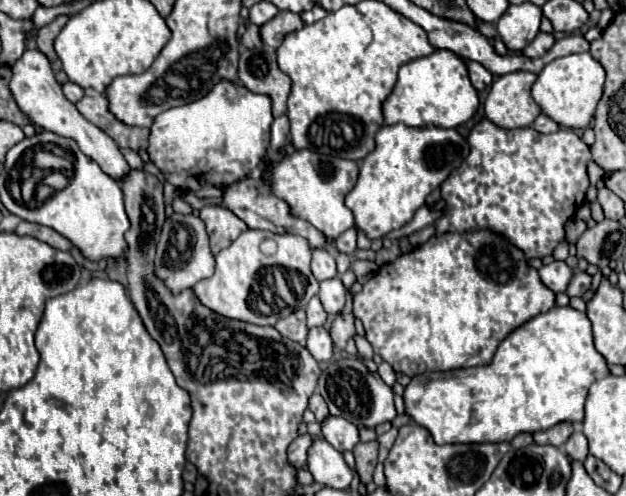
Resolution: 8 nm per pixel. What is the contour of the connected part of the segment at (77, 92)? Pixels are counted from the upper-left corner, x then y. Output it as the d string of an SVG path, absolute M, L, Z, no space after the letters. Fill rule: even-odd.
M65 82L63 84L63 94L71 100L71 102L77 102L79 98L83 98L83 88L79 86L79 84L75 84L75 82Z

